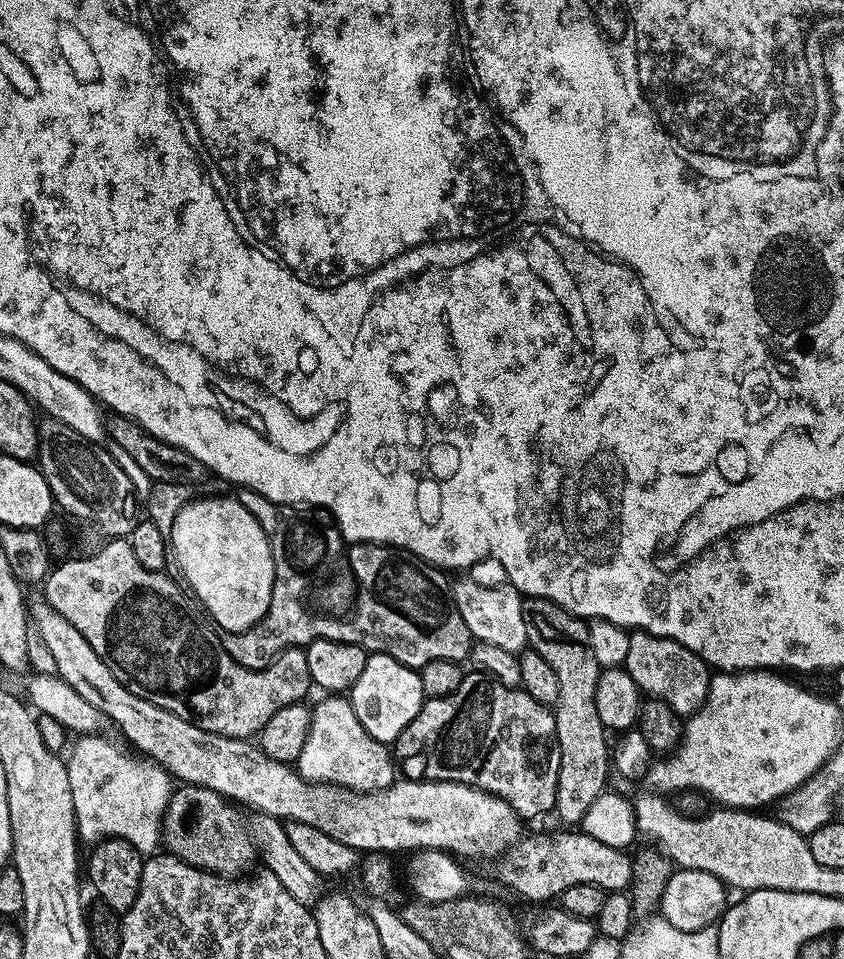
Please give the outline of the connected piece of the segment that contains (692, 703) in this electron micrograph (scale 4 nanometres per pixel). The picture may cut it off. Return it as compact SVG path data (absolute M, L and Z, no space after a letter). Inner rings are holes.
M639 630L633 631L623 667L634 679L641 693L666 702L677 717L687 718L694 715L708 697L712 677L708 664L696 652L686 650L672 639L662 639L661 636L652 636Z

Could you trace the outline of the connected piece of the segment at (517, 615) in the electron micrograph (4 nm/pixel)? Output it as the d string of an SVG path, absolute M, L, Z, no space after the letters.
M464 574L460 581L452 584L452 596L456 599L458 614L466 621L473 641L498 646L501 650L508 650L517 654L528 648L526 638L526 622L522 622L522 606L524 600L520 591L514 585L479 584L472 574Z

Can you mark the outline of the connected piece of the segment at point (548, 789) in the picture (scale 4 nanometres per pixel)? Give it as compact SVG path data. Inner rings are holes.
M479 670L469 671L465 675L462 686L458 686L458 690L454 690L454 694L450 694L446 698L425 699L414 718L414 722L410 722L410 726L406 726L406 730L402 730L402 734L396 740L394 760L399 771L409 780L441 780L442 782L465 784L471 788L480 788L483 792L497 796L499 800L505 800L515 810L516 815L521 818L544 816L547 812L551 813L556 807L560 750L556 747L556 718L553 709L549 705L534 702L534 698L530 698L528 692L519 690L517 687L507 688L505 684L500 684L497 680L493 680L491 676L486 676Z

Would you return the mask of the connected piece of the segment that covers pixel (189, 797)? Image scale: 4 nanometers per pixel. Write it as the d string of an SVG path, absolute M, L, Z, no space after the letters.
M181 783L168 799L164 811L163 847L177 860L203 872L211 872L221 878L243 877L257 867L258 849L249 825L240 817L239 811L241 809L235 803L212 789Z

